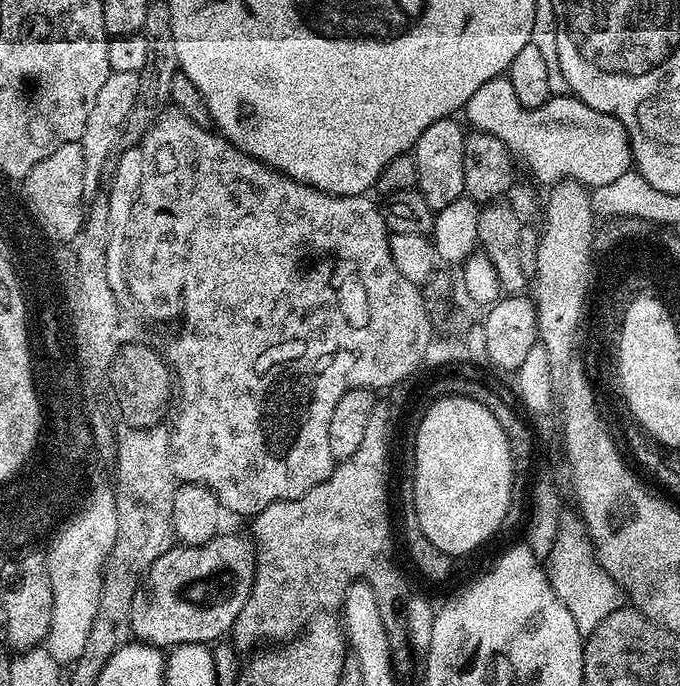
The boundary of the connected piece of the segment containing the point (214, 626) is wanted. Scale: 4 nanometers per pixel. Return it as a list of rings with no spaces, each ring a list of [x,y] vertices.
[[[221,531],[214,539],[205,544],[174,546],[158,562],[154,562],[134,594],[134,610],[130,610],[133,637],[141,644],[150,644],[163,649],[167,640],[173,645],[207,644],[212,640],[233,631],[246,598],[250,598],[252,583],[256,577],[256,545],[247,535],[239,536],[236,532]]]

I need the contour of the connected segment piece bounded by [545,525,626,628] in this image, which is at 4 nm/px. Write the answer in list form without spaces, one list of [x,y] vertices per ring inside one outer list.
[[[577,526],[561,527],[552,552],[546,559],[545,572],[551,588],[581,628],[593,628],[626,602],[624,591],[599,565],[589,537]]]

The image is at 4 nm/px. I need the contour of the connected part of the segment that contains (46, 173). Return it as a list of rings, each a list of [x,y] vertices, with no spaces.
[[[66,142],[54,150],[54,154],[46,154],[42,162],[31,171],[31,175],[23,178],[28,183],[28,205],[35,212],[35,221],[48,232],[60,236],[64,240],[76,232],[76,224],[80,223],[80,215],[86,212],[82,198],[82,174],[86,170],[86,162],[82,154],[82,146],[78,142]]]

